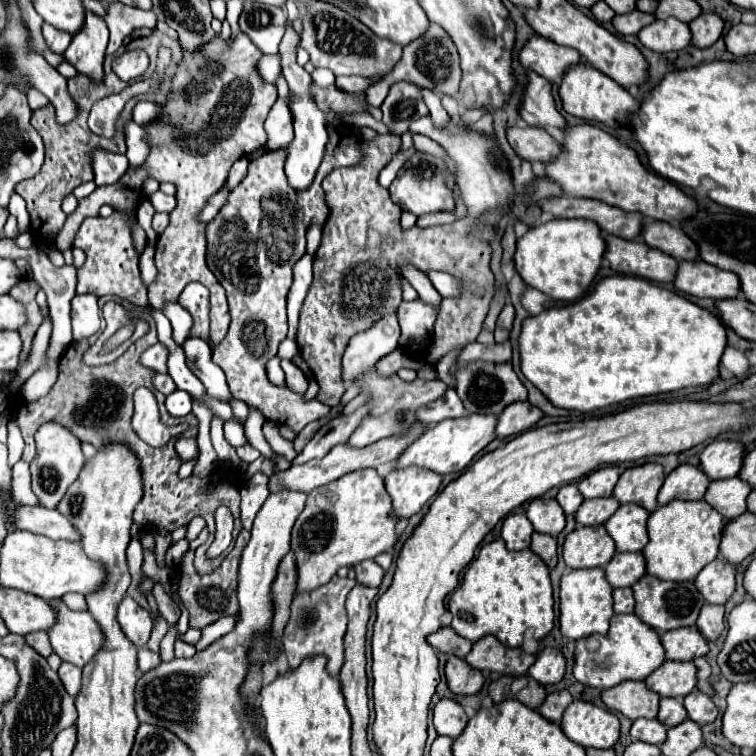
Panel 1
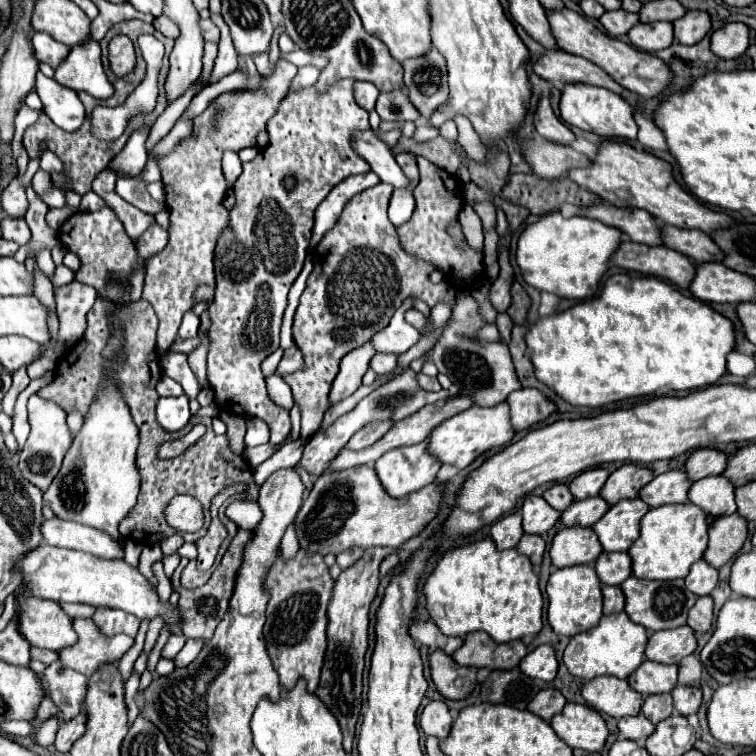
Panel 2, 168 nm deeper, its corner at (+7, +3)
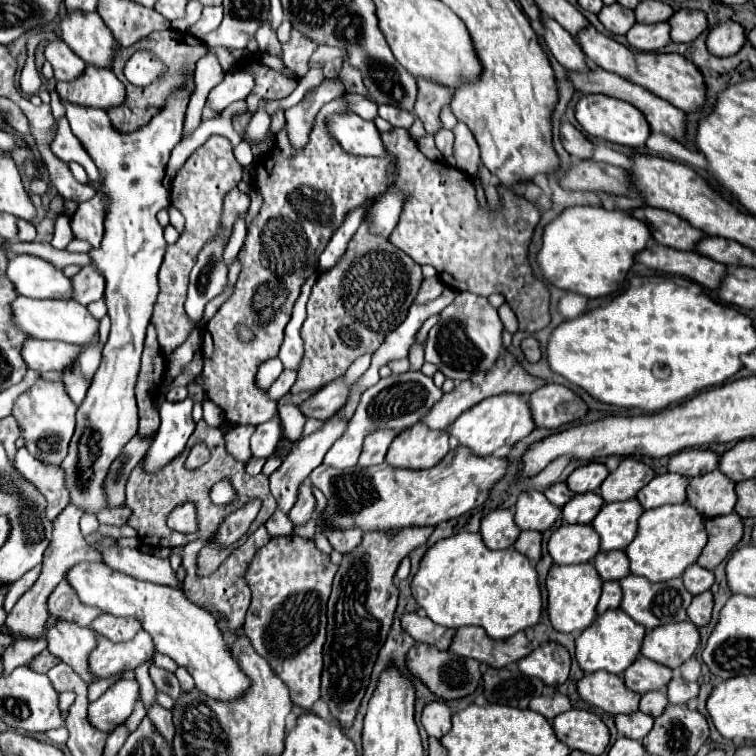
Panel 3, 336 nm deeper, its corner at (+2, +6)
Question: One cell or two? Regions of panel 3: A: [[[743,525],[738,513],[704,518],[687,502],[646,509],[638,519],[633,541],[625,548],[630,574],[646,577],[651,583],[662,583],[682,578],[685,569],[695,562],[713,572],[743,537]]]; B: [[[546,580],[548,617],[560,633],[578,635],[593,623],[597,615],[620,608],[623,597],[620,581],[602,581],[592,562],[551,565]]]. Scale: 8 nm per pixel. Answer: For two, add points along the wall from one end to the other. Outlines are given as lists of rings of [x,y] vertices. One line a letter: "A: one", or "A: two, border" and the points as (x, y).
A: two, border (704, 518), (706, 542), (696, 562)
B: two, border (604, 582), (601, 585), (601, 593), (595, 608), (597, 614)

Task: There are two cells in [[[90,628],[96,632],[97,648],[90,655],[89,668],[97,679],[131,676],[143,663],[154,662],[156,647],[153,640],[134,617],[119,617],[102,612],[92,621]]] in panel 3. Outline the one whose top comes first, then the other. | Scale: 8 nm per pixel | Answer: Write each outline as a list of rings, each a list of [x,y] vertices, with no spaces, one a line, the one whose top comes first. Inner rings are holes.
[[[104,612],[92,621],[90,628],[115,644],[135,638],[136,633],[142,630],[141,623],[134,617],[119,617]]]
[[[139,630],[135,638],[117,644],[102,635],[96,636],[97,648],[90,655],[89,668],[97,679],[131,676],[143,663],[154,662],[156,647],[144,630]]]

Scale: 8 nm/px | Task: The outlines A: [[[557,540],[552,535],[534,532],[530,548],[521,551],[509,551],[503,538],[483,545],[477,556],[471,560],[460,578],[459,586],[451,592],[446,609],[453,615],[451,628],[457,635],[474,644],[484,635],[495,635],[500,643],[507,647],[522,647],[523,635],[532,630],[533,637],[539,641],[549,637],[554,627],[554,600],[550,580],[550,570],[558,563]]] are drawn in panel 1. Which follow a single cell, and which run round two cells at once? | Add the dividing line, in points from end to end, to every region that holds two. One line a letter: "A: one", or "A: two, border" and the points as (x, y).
A: two, border (530, 548), (540, 559), (550, 569)

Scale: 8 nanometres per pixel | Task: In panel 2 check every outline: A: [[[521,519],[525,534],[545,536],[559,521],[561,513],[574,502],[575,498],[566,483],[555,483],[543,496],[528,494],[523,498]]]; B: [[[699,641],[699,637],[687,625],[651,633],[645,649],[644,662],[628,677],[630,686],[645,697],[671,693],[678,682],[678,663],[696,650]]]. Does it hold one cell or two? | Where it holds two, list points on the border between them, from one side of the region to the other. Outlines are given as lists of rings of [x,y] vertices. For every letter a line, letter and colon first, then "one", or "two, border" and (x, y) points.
A: two, border (543, 496), (553, 507), (561, 512)
B: two, border (645, 659), (661, 662), (677, 664)

